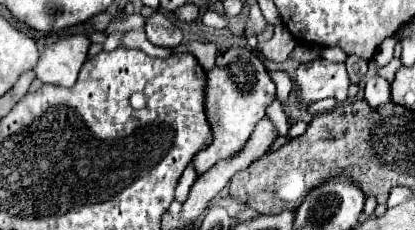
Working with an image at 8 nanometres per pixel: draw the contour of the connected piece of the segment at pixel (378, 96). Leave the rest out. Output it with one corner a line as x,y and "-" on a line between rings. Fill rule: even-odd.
380,75
368,79
368,83
364,87
364,99
372,107
378,107
378,105
390,101
390,83
384,77
380,77

